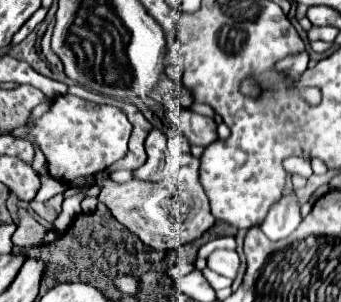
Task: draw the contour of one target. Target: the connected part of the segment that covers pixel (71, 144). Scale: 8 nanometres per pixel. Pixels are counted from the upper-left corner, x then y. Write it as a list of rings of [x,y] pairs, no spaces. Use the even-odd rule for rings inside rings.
[[[74,95],[56,97],[46,115],[24,129],[24,139],[34,143],[46,157],[48,173],[62,181],[72,183],[78,177],[92,177],[122,159],[128,151],[128,137],[132,125],[126,115],[112,105],[96,105]]]

